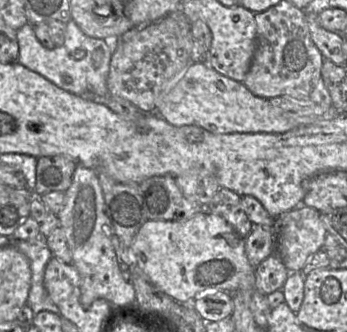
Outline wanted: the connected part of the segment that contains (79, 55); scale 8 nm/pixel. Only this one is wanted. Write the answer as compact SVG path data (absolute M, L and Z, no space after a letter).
M72 20L66 23L66 35L62 47L49 49L43 46L36 37L34 26L30 23L26 23L17 31L17 41L19 54L16 62L42 75L59 88L79 96L108 94L107 78L110 65L102 61L103 51L108 48L107 42L84 34Z

